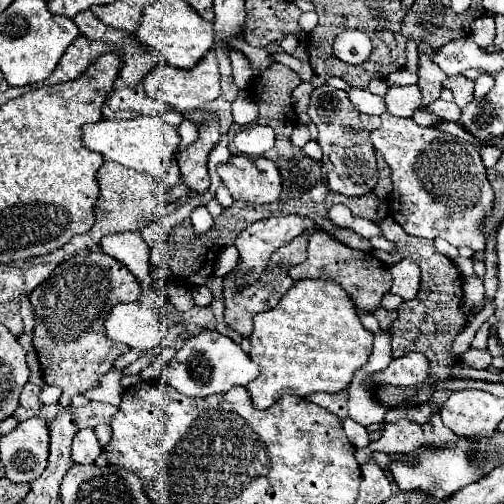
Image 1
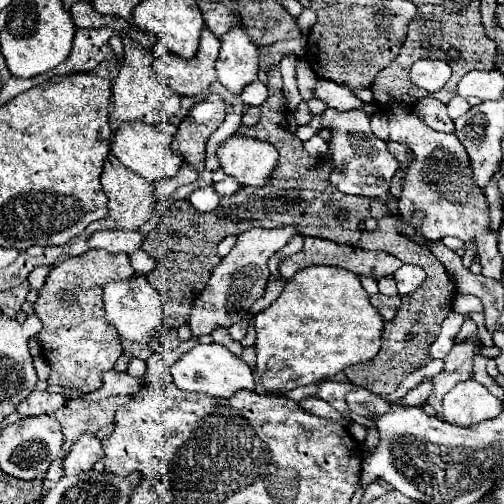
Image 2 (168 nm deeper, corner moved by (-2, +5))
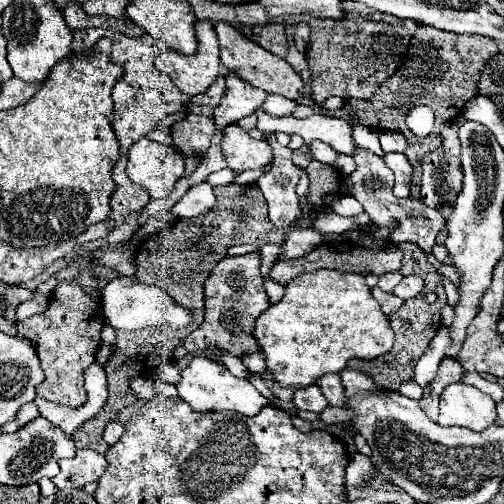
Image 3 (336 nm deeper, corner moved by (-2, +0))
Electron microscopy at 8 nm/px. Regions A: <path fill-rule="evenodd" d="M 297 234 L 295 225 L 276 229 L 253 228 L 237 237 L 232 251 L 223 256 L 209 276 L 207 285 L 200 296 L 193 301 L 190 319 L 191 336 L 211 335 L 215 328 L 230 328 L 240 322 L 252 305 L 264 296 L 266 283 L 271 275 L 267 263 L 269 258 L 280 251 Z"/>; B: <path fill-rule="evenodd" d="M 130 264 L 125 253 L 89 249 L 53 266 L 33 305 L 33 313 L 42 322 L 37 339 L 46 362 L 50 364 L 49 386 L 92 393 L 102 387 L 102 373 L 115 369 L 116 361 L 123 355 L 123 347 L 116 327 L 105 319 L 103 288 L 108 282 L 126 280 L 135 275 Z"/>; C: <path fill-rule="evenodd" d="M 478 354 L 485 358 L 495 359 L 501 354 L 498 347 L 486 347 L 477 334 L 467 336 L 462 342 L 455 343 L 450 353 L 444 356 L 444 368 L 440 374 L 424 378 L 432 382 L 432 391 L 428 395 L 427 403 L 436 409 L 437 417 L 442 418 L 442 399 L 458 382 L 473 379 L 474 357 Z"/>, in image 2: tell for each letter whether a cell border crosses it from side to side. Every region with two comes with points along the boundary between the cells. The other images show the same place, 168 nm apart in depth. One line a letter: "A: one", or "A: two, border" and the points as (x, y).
A: one
B: one
C: one

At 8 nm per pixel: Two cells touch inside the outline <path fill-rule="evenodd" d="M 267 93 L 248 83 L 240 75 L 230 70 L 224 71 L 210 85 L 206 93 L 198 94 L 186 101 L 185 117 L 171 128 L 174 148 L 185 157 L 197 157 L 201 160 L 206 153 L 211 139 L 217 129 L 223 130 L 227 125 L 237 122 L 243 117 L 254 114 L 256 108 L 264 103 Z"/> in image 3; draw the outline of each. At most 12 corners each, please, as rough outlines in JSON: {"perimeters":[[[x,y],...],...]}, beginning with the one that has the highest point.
{"perimeters":[[[230,70],[214,113],[217,129],[254,114],[267,93]],[[224,76],[186,101],[171,127],[174,148],[201,160],[217,130]]]}

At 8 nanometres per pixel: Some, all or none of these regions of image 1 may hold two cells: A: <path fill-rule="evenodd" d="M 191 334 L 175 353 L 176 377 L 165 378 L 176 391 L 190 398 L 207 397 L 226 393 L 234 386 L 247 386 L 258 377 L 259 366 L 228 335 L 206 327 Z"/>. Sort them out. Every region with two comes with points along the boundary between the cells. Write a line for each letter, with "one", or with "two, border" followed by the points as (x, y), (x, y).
A: one

